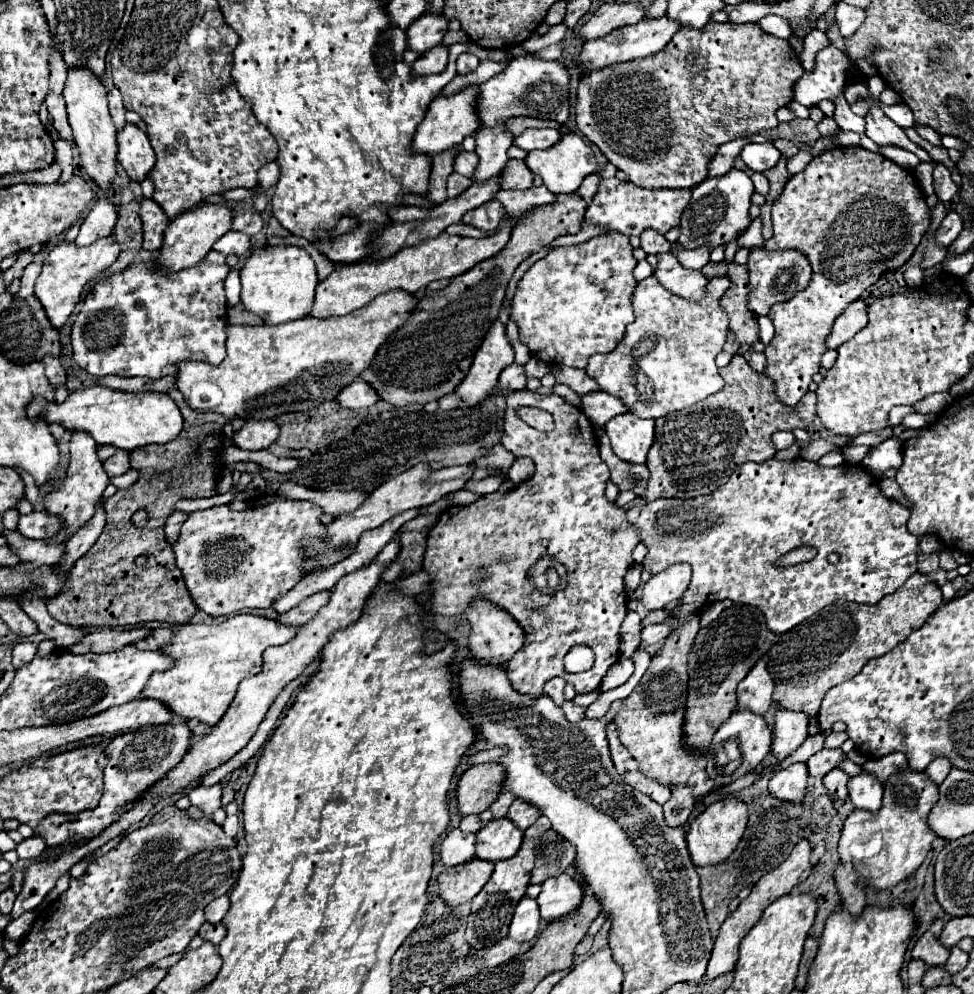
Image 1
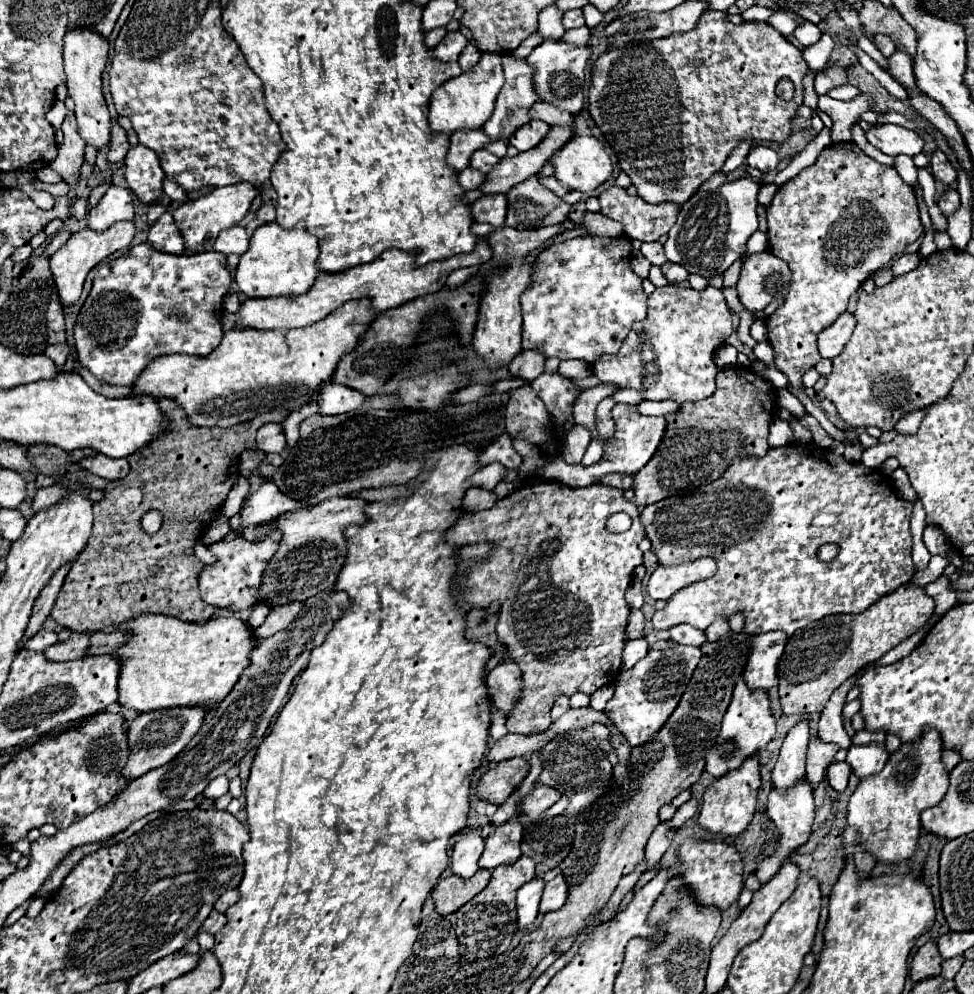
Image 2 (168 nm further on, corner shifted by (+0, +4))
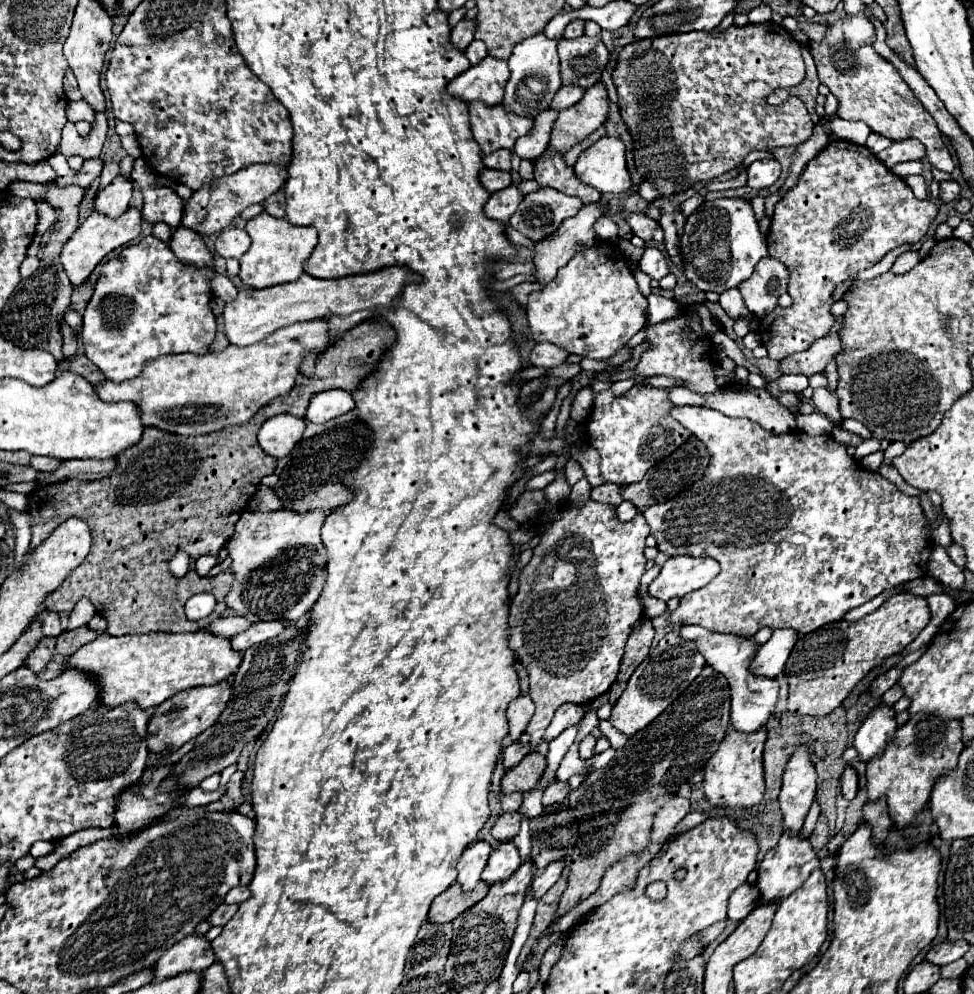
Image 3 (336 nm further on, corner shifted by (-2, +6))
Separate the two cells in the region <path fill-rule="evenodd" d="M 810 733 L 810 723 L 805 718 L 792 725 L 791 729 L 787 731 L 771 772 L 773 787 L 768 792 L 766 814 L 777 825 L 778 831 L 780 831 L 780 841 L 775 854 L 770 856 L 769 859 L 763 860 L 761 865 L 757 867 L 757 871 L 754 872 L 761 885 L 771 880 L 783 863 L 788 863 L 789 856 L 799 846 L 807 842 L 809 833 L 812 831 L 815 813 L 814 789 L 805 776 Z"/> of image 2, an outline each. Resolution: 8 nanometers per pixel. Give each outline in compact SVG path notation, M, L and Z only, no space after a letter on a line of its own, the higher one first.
M807 719L792 725L783 740L777 761L771 772L773 786L784 789L806 779L806 759L810 740L810 723Z
M806 779L800 780L797 784L784 789L784 791L773 786L771 791L768 792L766 814L777 825L778 831L780 831L780 841L776 847L775 854L770 856L769 859L763 860L761 865L757 867L757 871L754 872L755 876L759 879L758 881L761 882L761 885L771 880L772 876L778 872L778 868L781 868L783 863L788 863L789 856L794 853L799 846L807 842L809 833L812 831L814 813L814 789Z

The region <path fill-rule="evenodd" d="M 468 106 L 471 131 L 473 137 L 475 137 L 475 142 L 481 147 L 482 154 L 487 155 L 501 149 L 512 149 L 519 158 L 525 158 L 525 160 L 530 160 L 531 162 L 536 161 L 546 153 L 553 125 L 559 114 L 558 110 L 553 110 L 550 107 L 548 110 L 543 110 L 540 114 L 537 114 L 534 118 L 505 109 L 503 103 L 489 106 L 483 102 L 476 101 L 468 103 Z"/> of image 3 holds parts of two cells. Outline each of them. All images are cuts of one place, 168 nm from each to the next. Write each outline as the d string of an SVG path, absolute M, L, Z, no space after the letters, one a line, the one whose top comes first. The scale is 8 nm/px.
M476 101L468 106L471 131L484 155L513 149L517 139L527 135L535 124L534 117L505 109L503 103L489 106Z
M549 107L535 117L535 124L530 132L524 137L518 138L516 145L512 149L521 159L536 161L544 153L551 138L554 122L557 120L559 111Z

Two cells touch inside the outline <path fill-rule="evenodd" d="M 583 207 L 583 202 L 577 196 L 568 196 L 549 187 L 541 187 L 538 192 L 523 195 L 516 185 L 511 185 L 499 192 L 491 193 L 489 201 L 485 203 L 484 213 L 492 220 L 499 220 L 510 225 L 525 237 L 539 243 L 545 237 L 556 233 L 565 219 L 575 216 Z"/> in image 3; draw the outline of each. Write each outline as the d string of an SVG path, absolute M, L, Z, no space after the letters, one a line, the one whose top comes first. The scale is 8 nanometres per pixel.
M511 185L499 192L491 193L489 201L485 203L484 213L492 220L499 220L508 225L508 222L517 210L524 195L516 185Z
M541 187L538 192L524 195L524 200L511 216L508 225L539 243L556 233L561 223L578 214L581 207L583 202L577 196Z

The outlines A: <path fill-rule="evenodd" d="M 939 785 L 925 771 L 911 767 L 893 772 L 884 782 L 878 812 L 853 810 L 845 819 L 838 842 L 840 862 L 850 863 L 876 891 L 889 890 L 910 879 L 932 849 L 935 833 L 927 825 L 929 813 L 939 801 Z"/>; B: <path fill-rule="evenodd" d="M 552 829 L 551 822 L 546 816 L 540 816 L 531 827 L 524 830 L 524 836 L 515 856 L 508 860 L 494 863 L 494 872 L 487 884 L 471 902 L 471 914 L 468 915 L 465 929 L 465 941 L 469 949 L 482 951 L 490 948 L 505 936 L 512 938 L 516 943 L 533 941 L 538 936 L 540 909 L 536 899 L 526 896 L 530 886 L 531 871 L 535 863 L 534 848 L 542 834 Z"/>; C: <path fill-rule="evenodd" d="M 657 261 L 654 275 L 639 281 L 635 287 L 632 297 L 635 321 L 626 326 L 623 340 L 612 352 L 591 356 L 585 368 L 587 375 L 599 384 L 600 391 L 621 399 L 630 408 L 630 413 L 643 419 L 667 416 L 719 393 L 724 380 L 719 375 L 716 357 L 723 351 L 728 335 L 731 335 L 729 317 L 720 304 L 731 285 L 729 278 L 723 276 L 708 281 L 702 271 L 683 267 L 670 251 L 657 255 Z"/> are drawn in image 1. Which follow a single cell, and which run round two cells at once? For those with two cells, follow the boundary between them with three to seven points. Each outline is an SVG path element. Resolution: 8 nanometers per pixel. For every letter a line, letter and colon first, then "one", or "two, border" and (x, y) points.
A: one
B: two, border (525, 896), (516, 904), (508, 926), (508, 935)
C: two, border (654, 275), (665, 288), (687, 299), (701, 298), (705, 294), (705, 287), (708, 281)

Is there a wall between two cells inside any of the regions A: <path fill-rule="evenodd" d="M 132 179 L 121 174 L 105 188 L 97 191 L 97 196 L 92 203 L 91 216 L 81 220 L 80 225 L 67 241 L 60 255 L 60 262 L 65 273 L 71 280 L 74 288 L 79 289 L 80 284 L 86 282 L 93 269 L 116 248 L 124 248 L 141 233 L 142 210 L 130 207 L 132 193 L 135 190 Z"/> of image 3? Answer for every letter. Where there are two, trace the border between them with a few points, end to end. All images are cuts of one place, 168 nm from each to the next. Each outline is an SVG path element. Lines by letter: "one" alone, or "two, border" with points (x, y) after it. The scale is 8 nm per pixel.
A: two, border (130, 207), (114, 218), (98, 210), (92, 210)

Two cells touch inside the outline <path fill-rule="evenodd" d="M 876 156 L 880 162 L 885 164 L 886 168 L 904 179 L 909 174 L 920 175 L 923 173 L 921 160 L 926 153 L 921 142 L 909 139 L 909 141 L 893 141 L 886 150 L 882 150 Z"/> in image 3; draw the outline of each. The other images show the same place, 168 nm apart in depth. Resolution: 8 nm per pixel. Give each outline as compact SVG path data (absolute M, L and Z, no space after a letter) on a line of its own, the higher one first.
M909 139L909 141L893 141L892 144L882 150L876 156L886 168L893 168L896 164L907 161L921 161L926 156L925 147L921 142Z
M907 161L896 164L891 168L891 172L896 174L896 176L900 176L901 179L904 179L905 176L909 176L909 174L920 175L923 173L923 170L921 161Z

